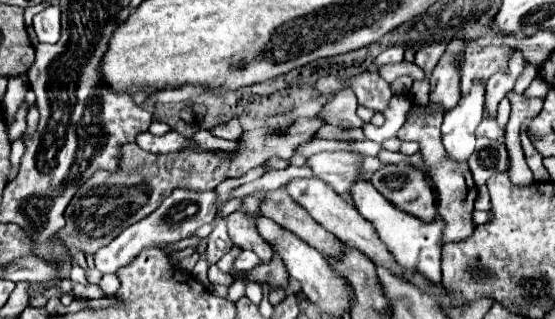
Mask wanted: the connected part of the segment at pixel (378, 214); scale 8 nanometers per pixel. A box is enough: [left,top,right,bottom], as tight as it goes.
[350,173,446,287]

